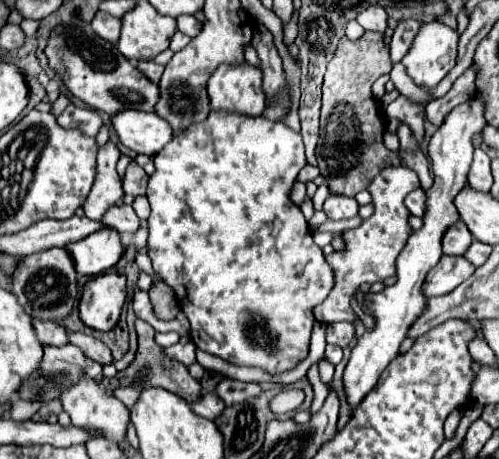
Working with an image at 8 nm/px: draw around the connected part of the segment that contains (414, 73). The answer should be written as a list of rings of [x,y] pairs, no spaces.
[[[437,20],[423,24],[411,50],[403,58],[409,78],[419,86],[435,88],[457,62],[457,44],[457,30]]]

